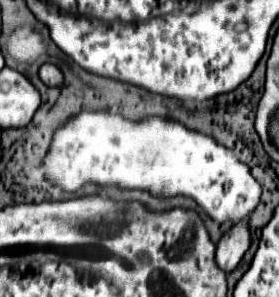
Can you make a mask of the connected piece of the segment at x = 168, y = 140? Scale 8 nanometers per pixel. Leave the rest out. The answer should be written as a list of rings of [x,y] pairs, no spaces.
[[[95,109],[95,111],[79,111],[69,117],[63,125],[59,125],[53,133],[49,149],[43,159],[43,179],[61,191],[75,193],[87,183],[95,183],[99,187],[119,187],[119,189],[141,189],[151,193],[153,197],[171,199],[171,197],[189,197],[193,199],[215,223],[223,225],[225,221],[237,223],[247,219],[257,205],[261,203],[261,185],[251,175],[251,169],[241,163],[241,159],[221,143],[217,143],[211,135],[189,129],[181,121],[169,117],[143,117],[139,121],[127,119],[111,109]]]

